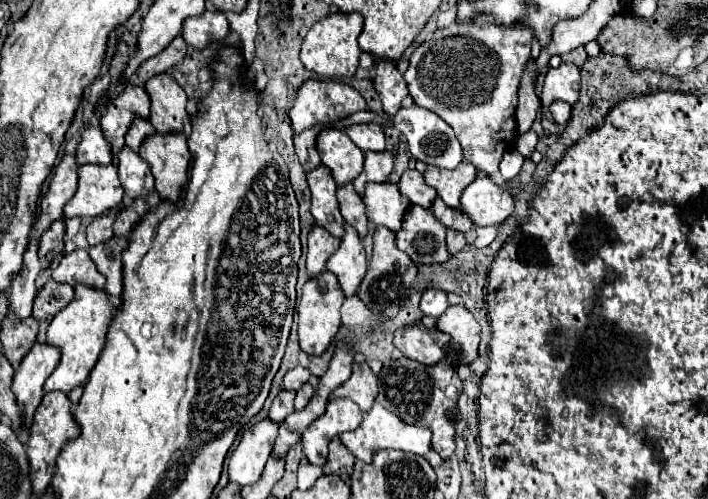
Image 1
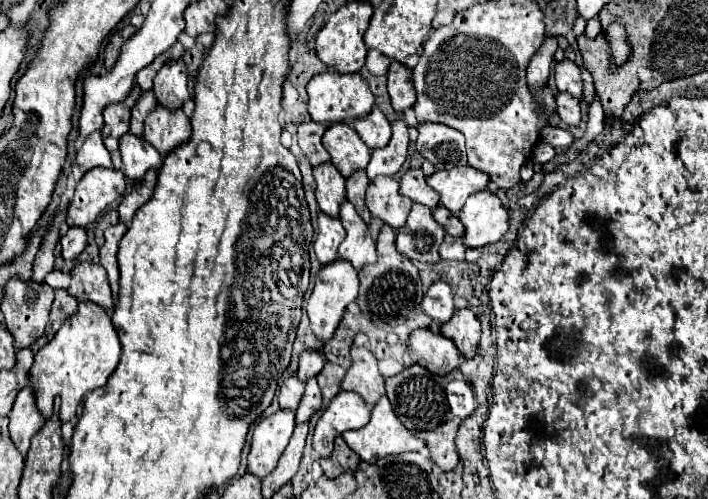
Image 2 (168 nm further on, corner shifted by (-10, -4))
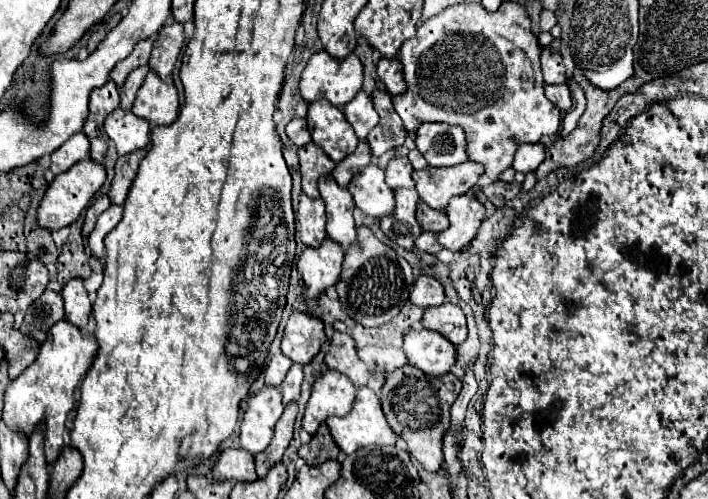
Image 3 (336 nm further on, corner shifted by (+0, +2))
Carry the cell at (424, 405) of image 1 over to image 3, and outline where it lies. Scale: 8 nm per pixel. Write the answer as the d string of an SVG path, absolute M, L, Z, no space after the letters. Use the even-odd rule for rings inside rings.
M413 365L399 367L385 375L381 387L381 405L383 413L397 435L407 441L409 453L427 469L437 471L443 467L443 435L451 423L451 405L457 399L461 389L459 377L447 373L443 377L429 377ZM455 387L455 391L453 391Z

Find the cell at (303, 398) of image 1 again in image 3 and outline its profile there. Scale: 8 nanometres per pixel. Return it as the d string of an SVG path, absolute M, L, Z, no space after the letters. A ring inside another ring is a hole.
M293 365L281 385L281 395L283 395L283 405L287 407L291 401L297 401L301 395L301 383L303 383L303 367Z

